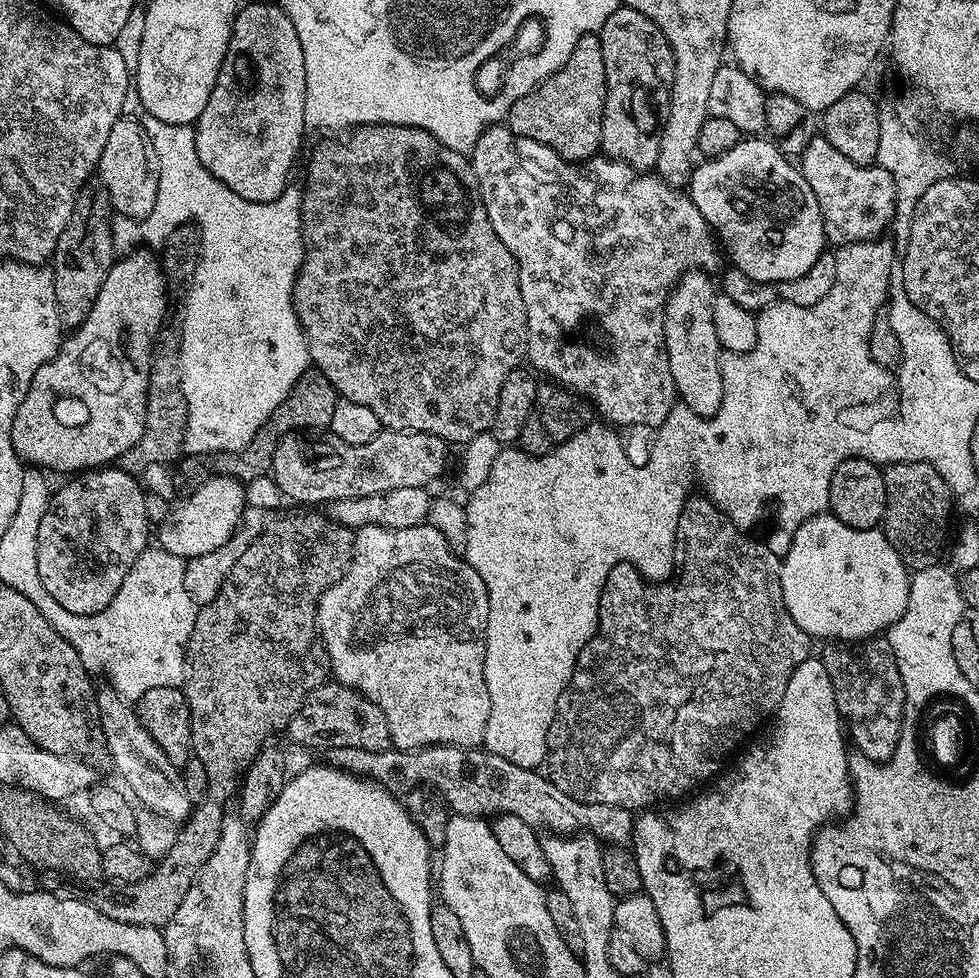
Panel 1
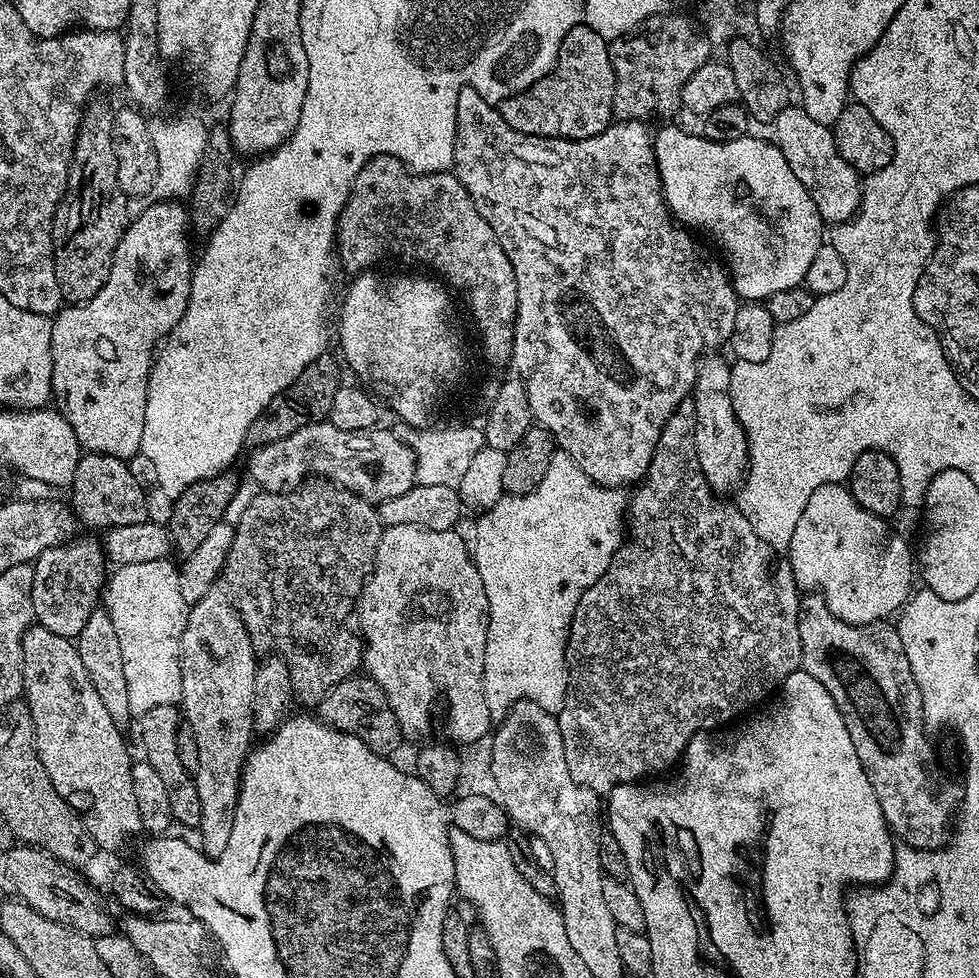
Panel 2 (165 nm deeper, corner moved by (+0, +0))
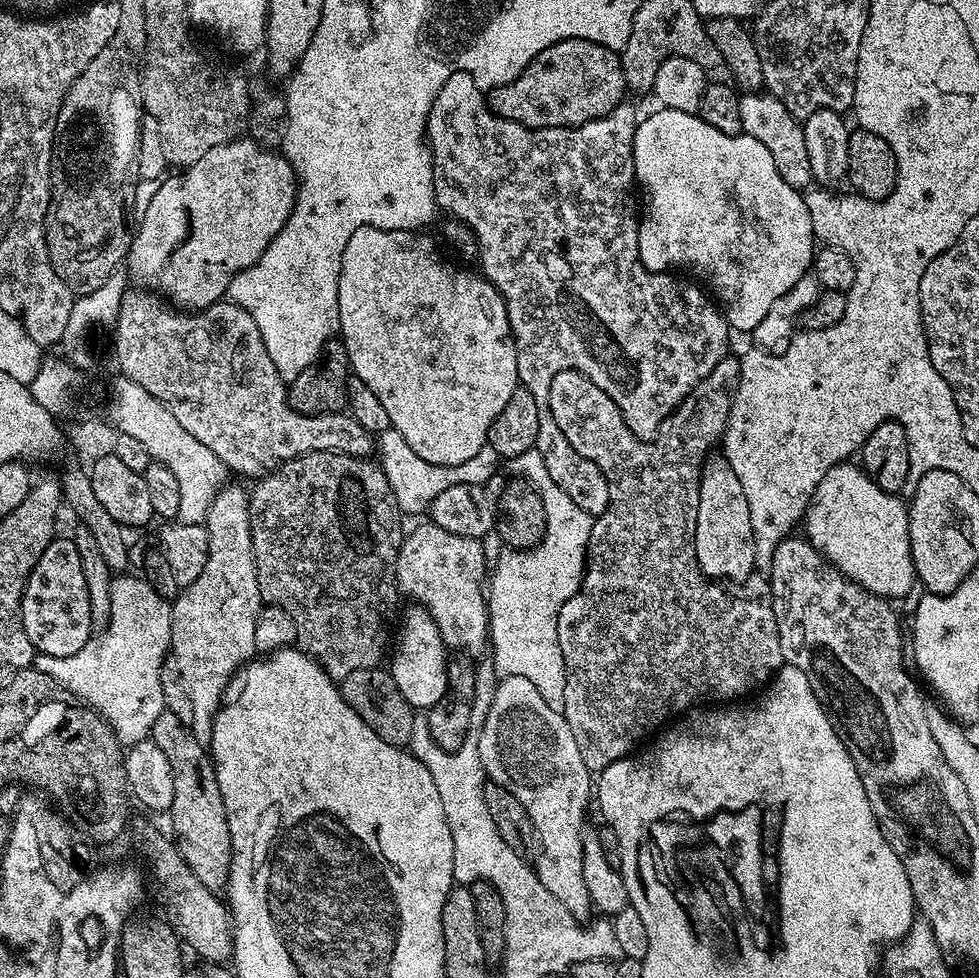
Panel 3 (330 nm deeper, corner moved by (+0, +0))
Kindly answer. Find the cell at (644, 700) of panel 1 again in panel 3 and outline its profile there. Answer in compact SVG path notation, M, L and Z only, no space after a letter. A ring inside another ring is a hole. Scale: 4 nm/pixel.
M726 355L722 358L722 362L718 362L718 366L714 366L714 370L710 370L710 374L706 374L706 378L702 382L698 382L698 386L694 386L694 390L690 390L690 394L686 394L686 398L681 404L664 419L656 435L647 442L641 442L626 426L618 406L614 406L614 398L610 398L610 394L606 394L606 390L598 390L598 386L594 386L594 382L590 382L590 378L586 378L586 374L573 368L567 368L556 372L550 382L548 405L554 422L558 422L558 430L562 430L562 434L566 434L566 442L570 442L570 446L574 446L574 450L578 454L582 454L582 458L594 462L594 466L600 468L600 473L608 483L608 509L601 516L593 519L588 543L588 559L584 566L584 577L580 583L580 589L564 603L558 614L558 646L562 650L562 662L564 663L562 711L574 734L574 742L578 742L582 762L586 762L588 771L593 774L598 774L603 768L610 766L610 762L618 762L631 757L645 743L643 740L651 732L659 733L669 722L683 717L685 713L697 706L703 705L705 702L736 702L763 689L775 677L777 670L784 663L782 646L778 638L778 626L771 603L767 599L751 600L748 596L731 596L724 589L727 587L723 583L713 582L701 572L694 550L700 474L704 470L705 460L709 459L710 453L713 451L711 448L715 444L717 447L721 443L724 430L728 427L732 393L735 392L738 385L740 385L740 356Z

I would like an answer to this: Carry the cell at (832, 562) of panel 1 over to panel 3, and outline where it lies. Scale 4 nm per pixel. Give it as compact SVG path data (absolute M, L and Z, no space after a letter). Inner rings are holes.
M845 462L826 470L826 478L818 482L808 503L808 510L802 521L806 539L829 560L847 580L870 590L875 596L897 598L911 590L917 583L912 551L910 550L910 530L908 529L908 504L900 501L894 492L887 492L877 486L864 473L863 467L856 462Z

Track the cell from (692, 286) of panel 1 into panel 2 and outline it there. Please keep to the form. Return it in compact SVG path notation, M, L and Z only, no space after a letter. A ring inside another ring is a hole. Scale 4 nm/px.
M705 355L701 359L696 370L696 381L690 393L696 415L694 442L708 485L717 494L728 494L724 492L730 491L732 487L735 489L746 475L748 440L744 436L744 427L738 422L732 401L732 383L730 382L732 364L724 361L720 356L712 355Z

